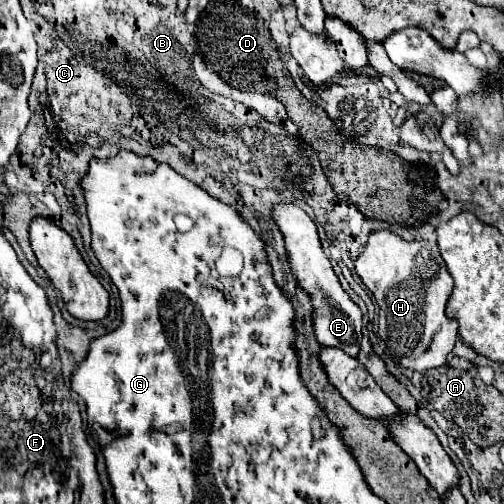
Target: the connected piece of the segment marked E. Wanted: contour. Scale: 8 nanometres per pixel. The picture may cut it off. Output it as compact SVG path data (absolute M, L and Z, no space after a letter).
M277 204L273 208L273 220L277 222L279 230L285 236L285 248L289 254L291 270L313 300L313 322L315 322L315 336L321 346L325 348L339 348L345 354L357 358L359 356L359 340L363 338L363 314L359 306L349 298L349 294L343 290L329 258L323 252L321 238L317 232L317 224L297 208L295 204Z

